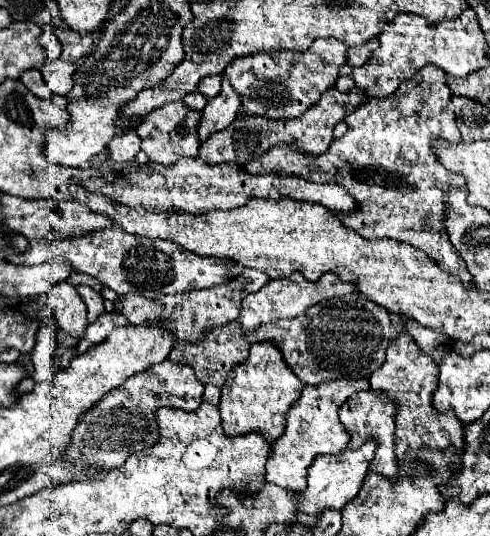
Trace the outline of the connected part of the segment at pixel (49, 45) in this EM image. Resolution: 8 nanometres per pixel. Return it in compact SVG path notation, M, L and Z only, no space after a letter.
M43 29L43 33L41 33L41 45L43 45L43 51L47 51L49 59L61 55L61 43L59 43L59 39L49 29Z

